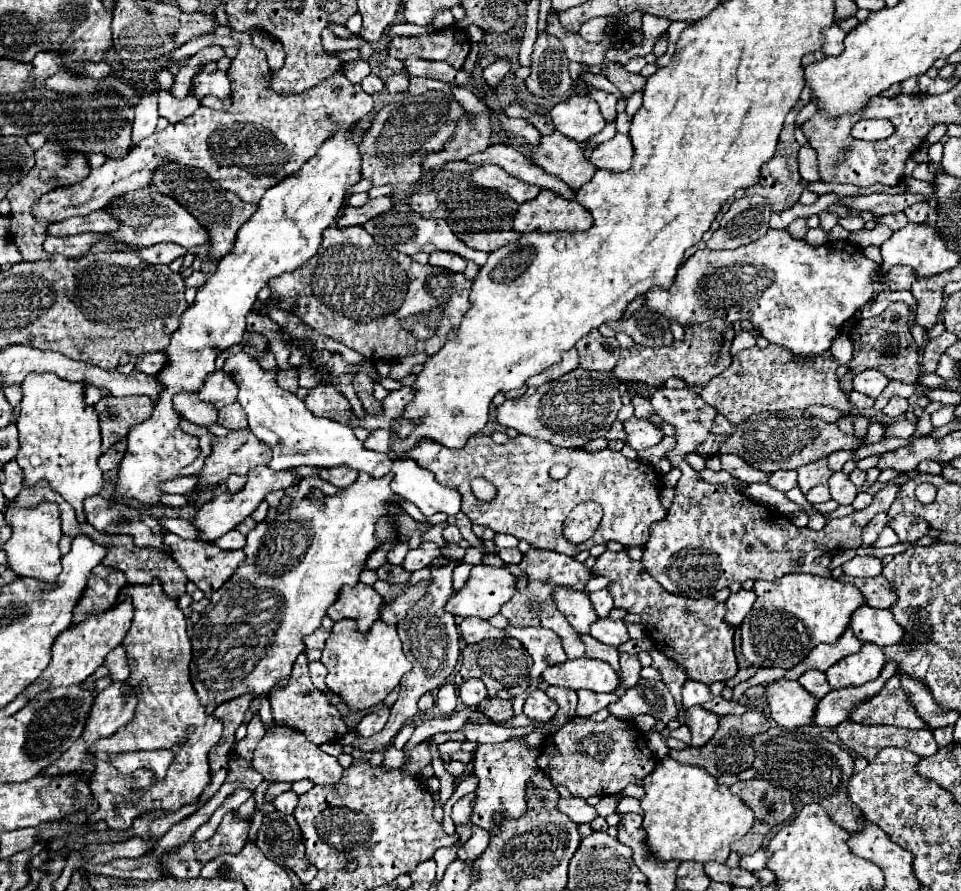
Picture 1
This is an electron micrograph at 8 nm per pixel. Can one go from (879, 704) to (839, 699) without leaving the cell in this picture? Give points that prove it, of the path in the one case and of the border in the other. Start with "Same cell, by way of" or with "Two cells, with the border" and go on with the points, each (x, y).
Two cells, with the border (848, 719), (849, 712), (859, 702), (878, 694), (878, 691), (881, 690), (889, 678), (898, 675)

